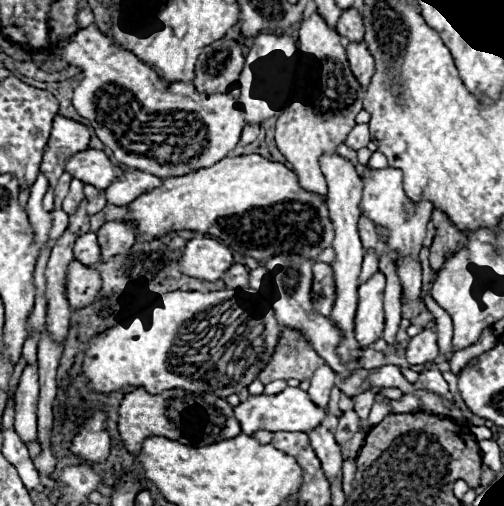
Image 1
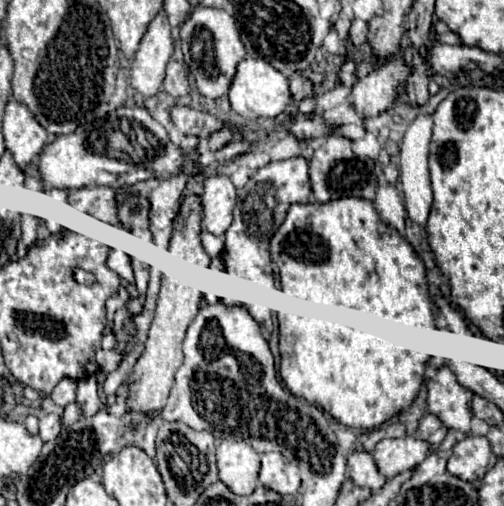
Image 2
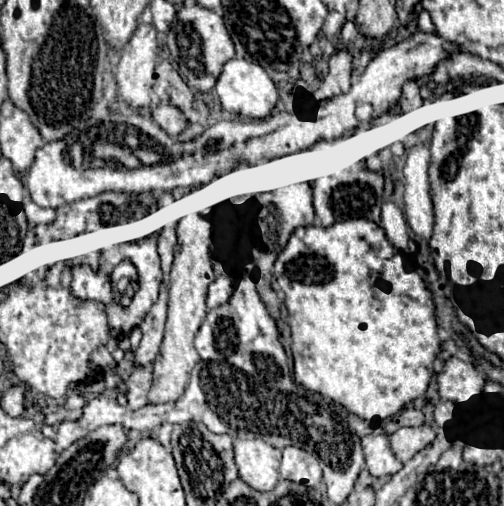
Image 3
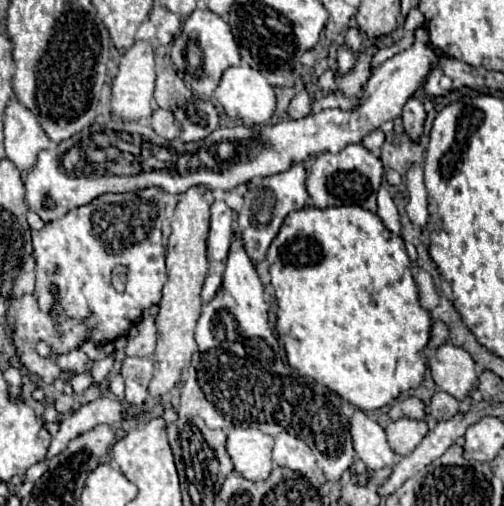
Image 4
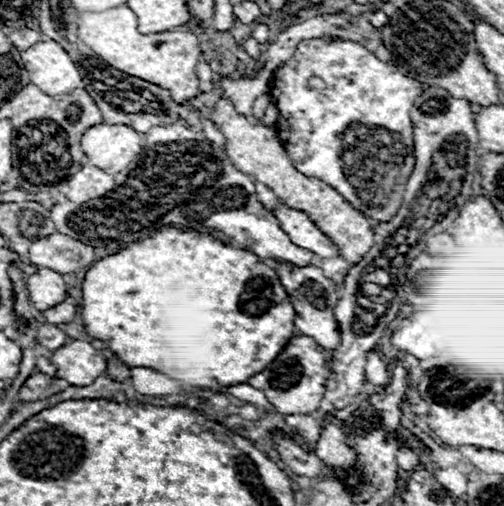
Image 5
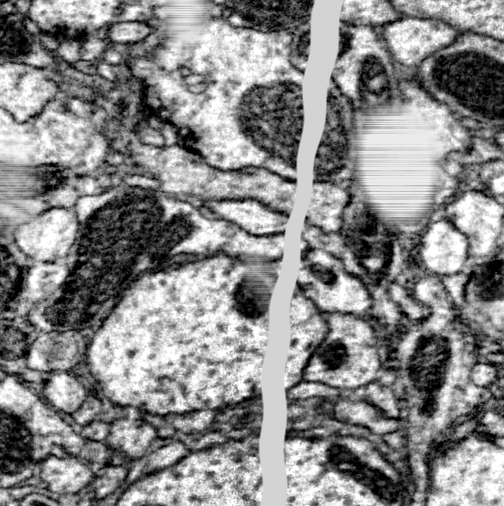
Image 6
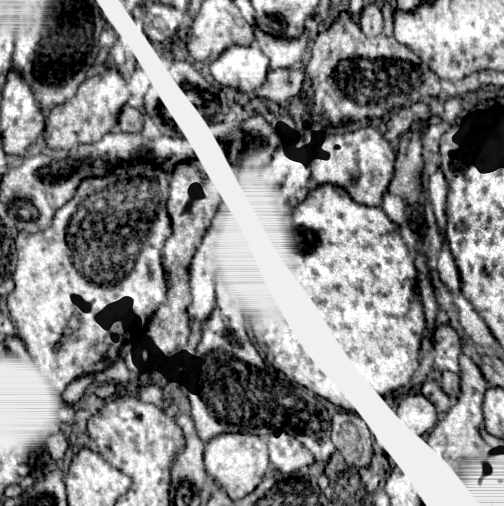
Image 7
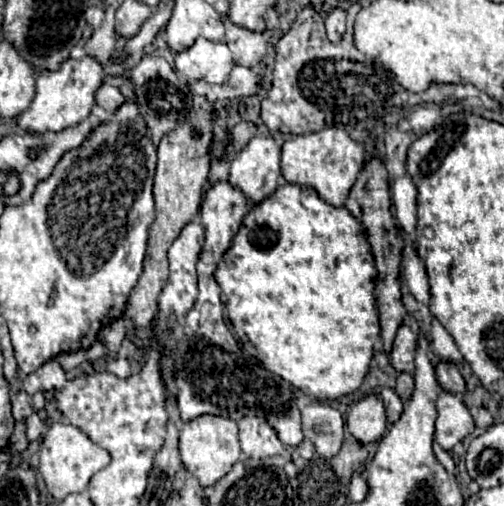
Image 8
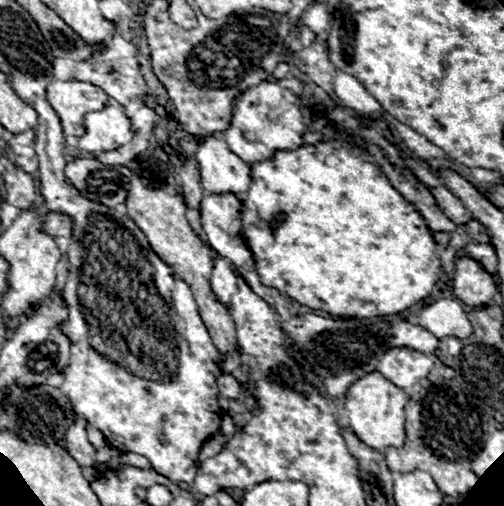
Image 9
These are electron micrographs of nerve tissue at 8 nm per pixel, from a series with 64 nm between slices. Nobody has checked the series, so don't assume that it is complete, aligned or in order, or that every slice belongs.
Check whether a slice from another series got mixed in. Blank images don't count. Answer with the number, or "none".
1

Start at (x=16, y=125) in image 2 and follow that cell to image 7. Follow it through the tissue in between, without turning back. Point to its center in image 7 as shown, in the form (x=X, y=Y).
(x=22, y=121)

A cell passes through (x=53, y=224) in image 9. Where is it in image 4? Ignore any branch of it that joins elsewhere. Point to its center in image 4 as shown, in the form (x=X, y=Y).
(x=163, y=122)

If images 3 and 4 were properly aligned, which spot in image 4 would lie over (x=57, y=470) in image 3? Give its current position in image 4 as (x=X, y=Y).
(x=55, y=465)

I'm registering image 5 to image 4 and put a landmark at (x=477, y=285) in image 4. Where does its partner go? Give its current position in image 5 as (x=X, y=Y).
(x=131, y=429)

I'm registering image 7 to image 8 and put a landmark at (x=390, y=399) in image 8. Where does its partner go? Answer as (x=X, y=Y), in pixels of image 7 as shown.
(x=436, y=391)

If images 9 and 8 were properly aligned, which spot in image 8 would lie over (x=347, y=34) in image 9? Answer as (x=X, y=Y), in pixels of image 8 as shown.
(x=441, y=149)

